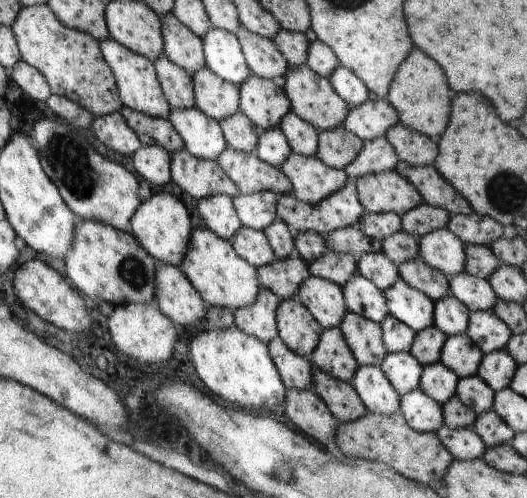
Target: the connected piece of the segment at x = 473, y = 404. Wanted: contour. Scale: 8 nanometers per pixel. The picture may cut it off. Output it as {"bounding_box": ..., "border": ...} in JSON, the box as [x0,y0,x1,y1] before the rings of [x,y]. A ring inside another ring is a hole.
{"bounding_box":[456,375,495,416],"border":[[[477,375],[459,379],[456,392],[461,403],[471,408],[477,416],[493,408],[495,394]]]}

